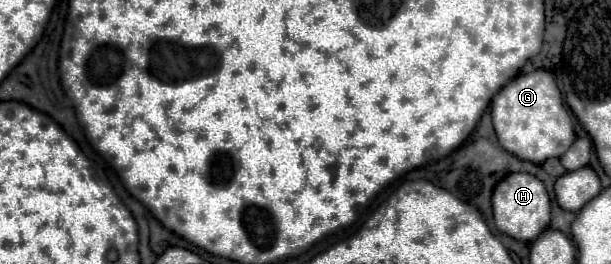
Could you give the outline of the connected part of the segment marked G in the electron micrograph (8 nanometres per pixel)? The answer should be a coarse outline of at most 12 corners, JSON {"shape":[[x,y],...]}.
{"shape":[[547,70],[519,74],[491,102],[499,144],[543,164],[575,140]]}

